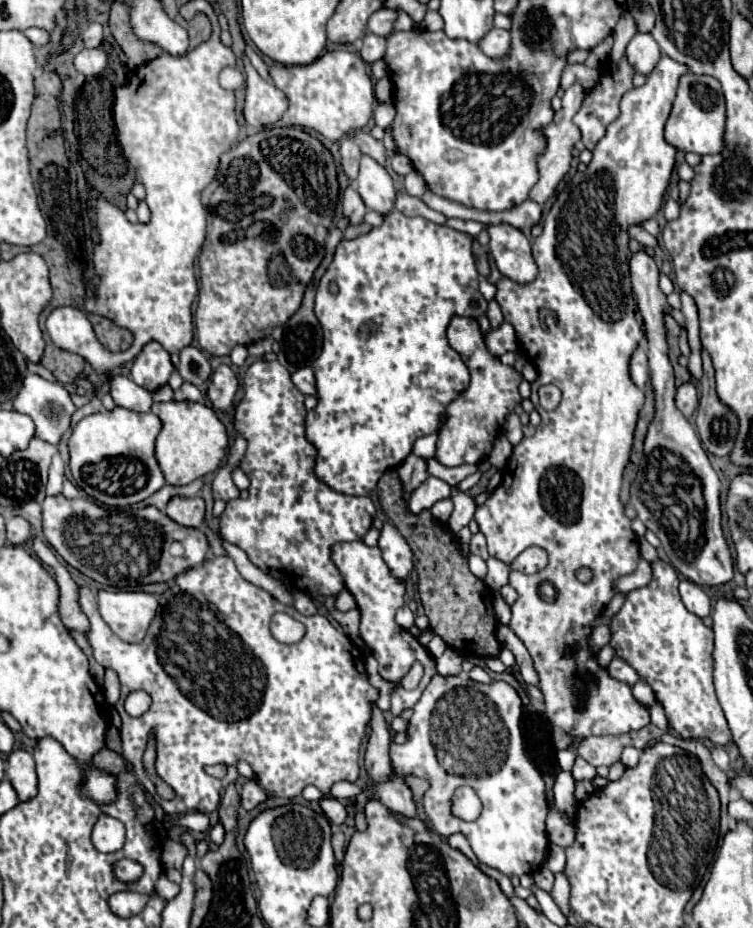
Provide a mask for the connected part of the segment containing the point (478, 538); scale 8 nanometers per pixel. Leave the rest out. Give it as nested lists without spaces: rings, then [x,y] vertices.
[[[475,533],[475,535],[471,537],[471,541],[469,541],[469,551],[471,551],[473,555],[479,555],[479,557],[483,557],[483,559],[489,559],[487,539],[485,539],[483,533]]]

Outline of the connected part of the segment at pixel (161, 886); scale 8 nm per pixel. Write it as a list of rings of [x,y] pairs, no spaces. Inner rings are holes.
[[[163,871],[161,877],[159,877],[159,881],[155,883],[155,895],[159,895],[163,901],[171,901],[177,893],[179,893],[179,885],[175,885],[173,881],[169,881],[167,875],[165,875],[165,871]]]

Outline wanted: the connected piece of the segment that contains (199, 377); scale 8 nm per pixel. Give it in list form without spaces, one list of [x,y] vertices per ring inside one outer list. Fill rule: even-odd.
[[[193,345],[181,349],[177,371],[183,377],[183,381],[193,383],[193,385],[203,385],[211,377],[211,365],[207,357],[201,353],[201,349]]]

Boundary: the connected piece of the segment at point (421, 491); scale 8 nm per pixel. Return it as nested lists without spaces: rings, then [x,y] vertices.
[[[429,477],[417,491],[413,491],[409,509],[413,513],[421,513],[423,509],[431,509],[437,501],[441,501],[445,497],[451,497],[451,487],[437,477]]]

